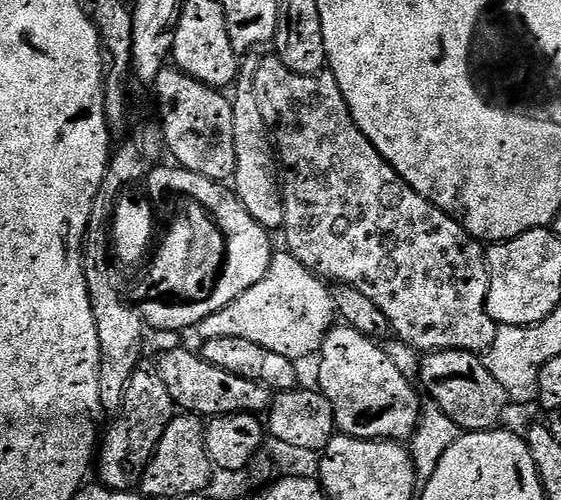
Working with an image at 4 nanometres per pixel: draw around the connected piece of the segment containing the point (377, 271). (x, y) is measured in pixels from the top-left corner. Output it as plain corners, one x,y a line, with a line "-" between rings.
269,57
256,67
256,76
250,79
250,85
258,97
258,106
262,109
262,121
266,121
270,138
274,144
275,154
278,156
278,174
282,180
282,198
284,200
284,226
282,234
288,242
287,254
292,255
308,271
319,275
325,281
333,284
345,283
354,289
359,289
365,297
370,297
382,313
386,313
386,321
390,321
392,335
409,343
421,353
430,351
470,351
483,353
494,345
497,323
492,320
488,312
488,261
485,248
481,240
472,236
458,221
454,221
442,209
438,209
426,197
422,197
400,176
396,170
374,149
374,145
358,129
350,109
346,105
346,97
342,89
338,89
338,81
331,71
325,69
318,75
294,73
281,59

